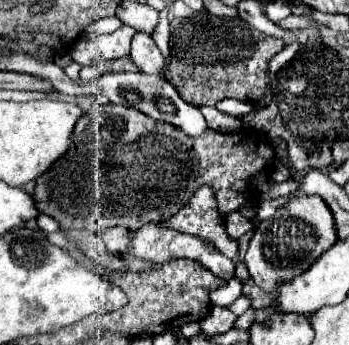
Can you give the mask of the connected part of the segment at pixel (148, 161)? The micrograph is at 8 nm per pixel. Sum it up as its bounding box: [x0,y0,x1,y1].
[33,104,275,234]

